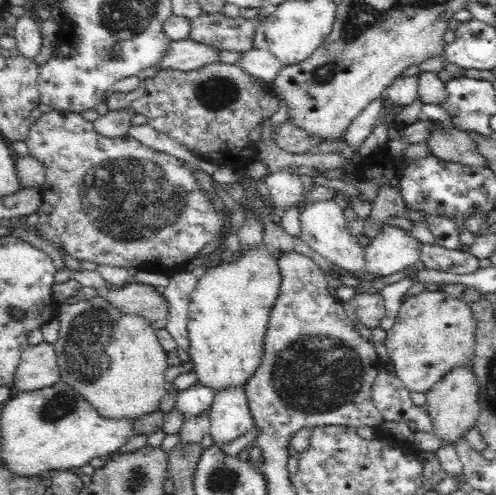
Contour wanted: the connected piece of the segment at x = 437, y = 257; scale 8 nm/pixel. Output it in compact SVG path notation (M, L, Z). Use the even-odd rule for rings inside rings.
M422 245L420 261L430 270L452 274L474 274L480 270L480 260L473 255L464 253L460 248L452 250L439 245Z

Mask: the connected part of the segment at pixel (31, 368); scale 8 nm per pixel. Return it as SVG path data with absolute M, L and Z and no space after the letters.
M53 344L29 345L21 354L14 373L14 393L38 391L61 380L61 370Z

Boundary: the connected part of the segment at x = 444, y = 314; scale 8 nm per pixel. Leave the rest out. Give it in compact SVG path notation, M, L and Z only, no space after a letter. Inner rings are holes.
M434 288L402 302L395 324L387 331L384 343L395 364L397 380L409 393L426 393L442 376L462 364L471 364L474 356L475 323L469 306L445 297Z

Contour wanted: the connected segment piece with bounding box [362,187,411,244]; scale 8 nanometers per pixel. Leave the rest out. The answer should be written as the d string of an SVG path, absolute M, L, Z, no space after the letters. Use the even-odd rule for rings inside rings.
M382 187L377 197L371 202L371 213L365 218L362 236L367 238L368 244L372 243L380 230L380 226L392 216L409 217L411 210L407 207L403 196L398 189Z

